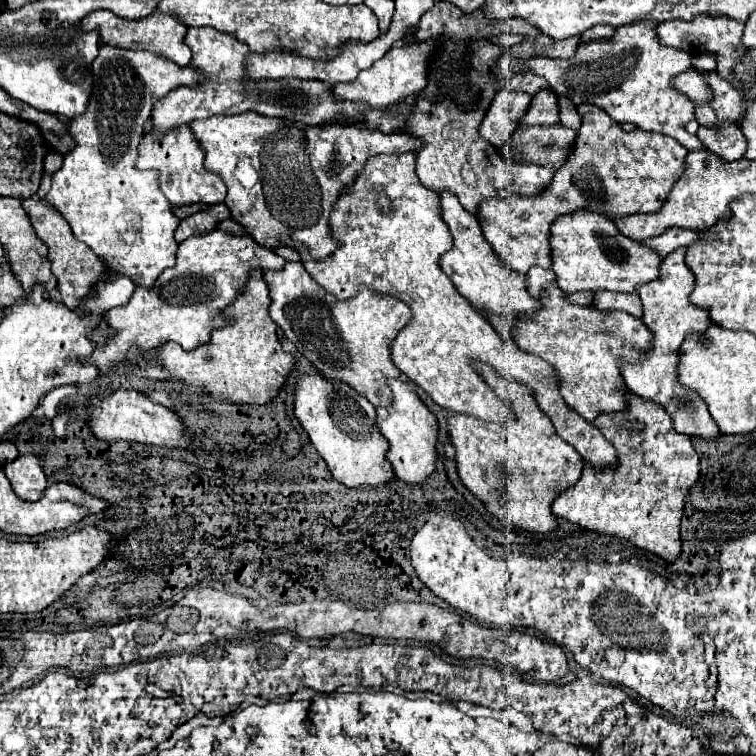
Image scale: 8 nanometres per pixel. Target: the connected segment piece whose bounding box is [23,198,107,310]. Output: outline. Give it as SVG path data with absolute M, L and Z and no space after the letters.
M39 198L23 200L23 208L29 214L29 220L31 220L33 228L35 228L37 238L43 240L47 244L47 248L49 248L51 272L57 278L57 286L59 286L59 294L61 294L63 304L77 310L81 300L87 298L91 294L91 290L95 288L95 282L97 280L107 280L103 262L93 254L93 250L85 242L77 242L77 238L71 232L71 226L63 220L63 216L55 208L47 206Z

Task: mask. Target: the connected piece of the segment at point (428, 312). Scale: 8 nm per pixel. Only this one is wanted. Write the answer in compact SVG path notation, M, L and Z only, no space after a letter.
M413 152L369 158L351 190L339 198L337 210L331 214L331 234L341 246L329 258L317 262L307 254L302 243L287 236L282 236L281 241L301 254L305 270L339 300L353 298L361 286L367 286L377 294L395 296L411 308L413 320L397 334L391 356L395 366L441 408L489 422L513 422L509 406L497 398L473 368L473 362L483 362L503 378L525 384L533 392L539 408L555 424L557 434L569 442L587 464L595 470L615 470L619 462L613 444L603 438L597 426L585 422L585 418L565 404L559 394L555 368L535 354L521 352L515 342L505 342L455 290L453 282L441 270L439 258L453 248L453 240L441 218L439 196L419 182L415 160L417 156Z

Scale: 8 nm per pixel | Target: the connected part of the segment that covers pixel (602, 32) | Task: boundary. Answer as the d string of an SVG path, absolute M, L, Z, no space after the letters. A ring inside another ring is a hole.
M597 24L597 26L589 28L587 32L583 32L581 42L589 42L591 38L609 38L613 32L615 32L613 26L609 26L609 24Z

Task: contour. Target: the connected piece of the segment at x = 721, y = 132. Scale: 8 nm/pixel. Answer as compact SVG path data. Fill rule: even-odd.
M723 122L717 128L699 128L697 138L719 158L725 162L733 162L743 158L747 150L747 142L739 126L733 126L731 122Z

